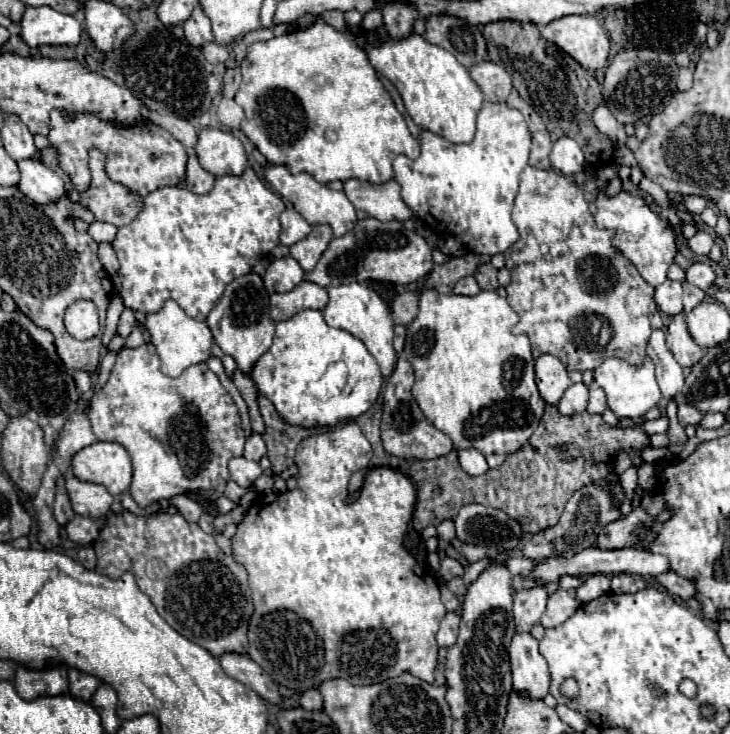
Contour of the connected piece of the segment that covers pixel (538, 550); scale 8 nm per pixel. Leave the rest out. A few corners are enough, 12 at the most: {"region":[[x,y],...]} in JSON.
{"region":[[586,485],[560,521],[522,547],[530,561],[570,557],[620,517],[610,487]]}

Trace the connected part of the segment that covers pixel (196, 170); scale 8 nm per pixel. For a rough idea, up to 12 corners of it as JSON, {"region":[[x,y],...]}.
{"region":[[196,155],[188,157],[186,189],[208,193],[214,175],[204,171]]}

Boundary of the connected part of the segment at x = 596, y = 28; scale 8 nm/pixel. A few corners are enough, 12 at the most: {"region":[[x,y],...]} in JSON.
{"region":[[596,17],[544,25],[546,41],[584,69],[606,69],[610,37]]}

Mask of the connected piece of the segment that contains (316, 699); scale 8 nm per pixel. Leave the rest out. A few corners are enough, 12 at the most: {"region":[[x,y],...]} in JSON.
{"region":[[308,689],[300,697],[306,711],[322,709],[322,695],[318,689]]}

